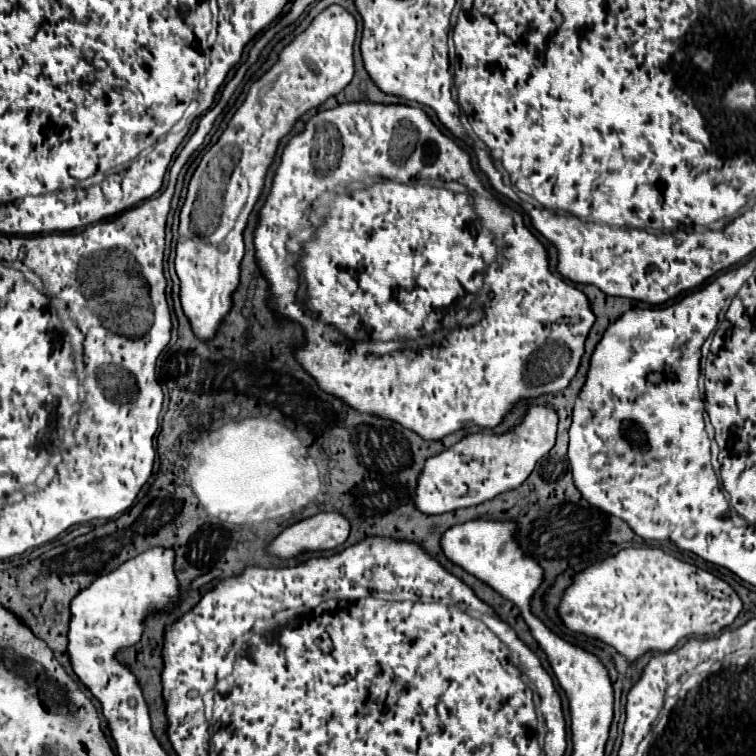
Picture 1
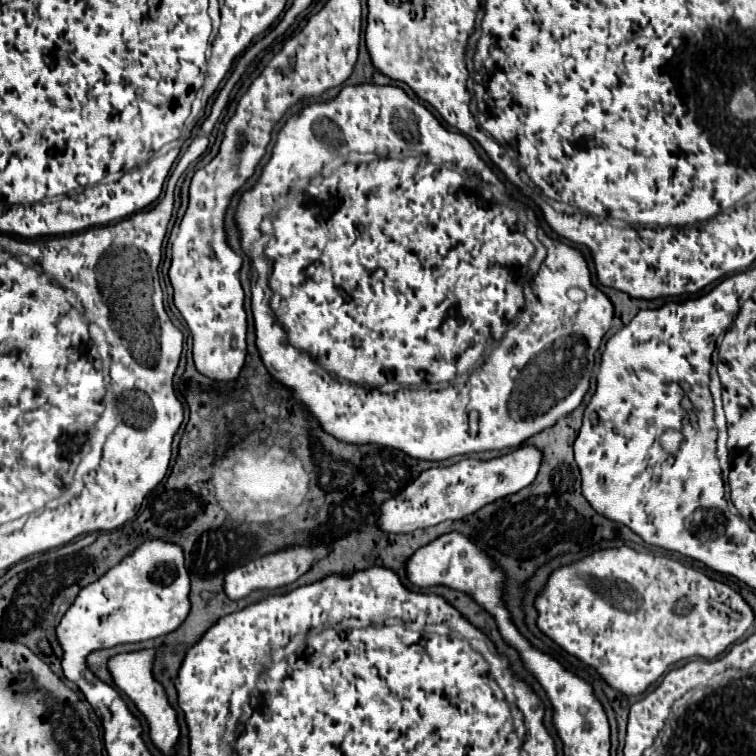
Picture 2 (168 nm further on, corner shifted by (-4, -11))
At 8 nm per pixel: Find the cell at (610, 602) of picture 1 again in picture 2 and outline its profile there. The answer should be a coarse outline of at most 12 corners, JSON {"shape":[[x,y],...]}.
{"shape":[[626,545],[552,571],[538,629],[622,695],[754,623]]}

